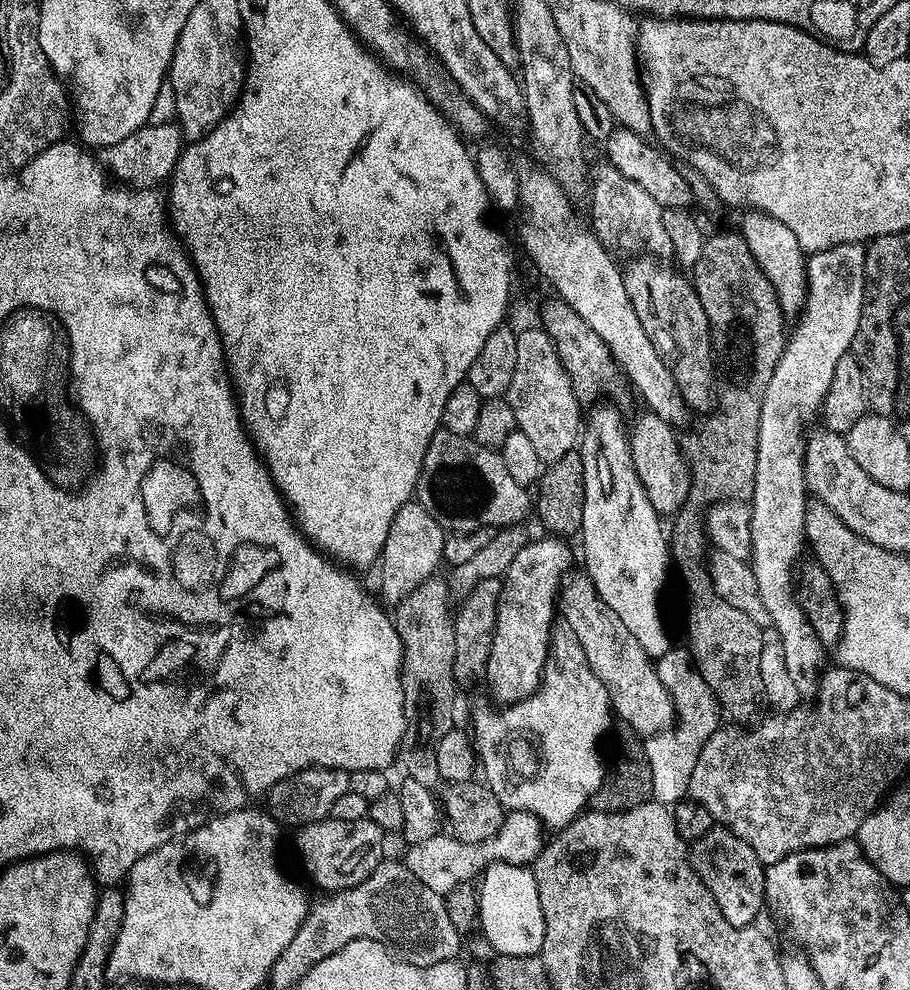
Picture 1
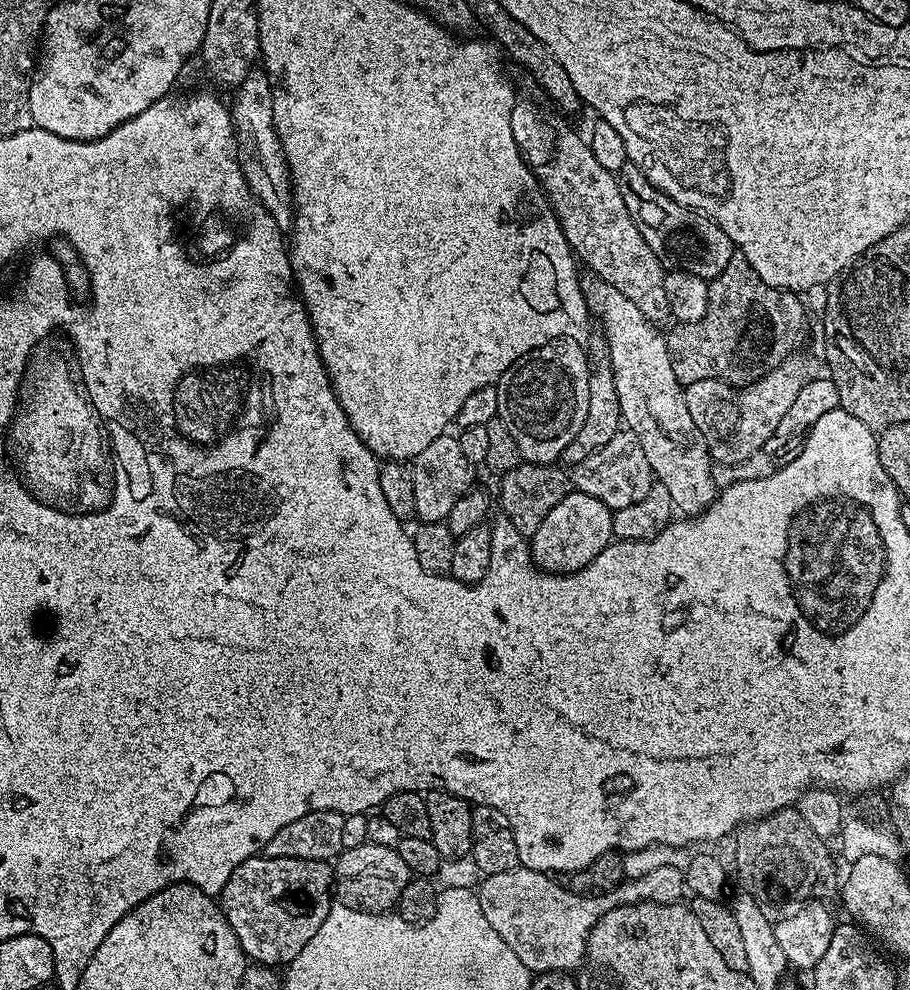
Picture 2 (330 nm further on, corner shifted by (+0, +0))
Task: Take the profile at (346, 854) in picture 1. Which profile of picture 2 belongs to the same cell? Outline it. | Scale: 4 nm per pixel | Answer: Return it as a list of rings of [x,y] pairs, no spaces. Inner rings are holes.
[[[257,854],[246,858],[230,874],[218,903],[236,931],[249,961],[287,966],[326,922],[334,903],[334,868],[326,860],[274,858]]]

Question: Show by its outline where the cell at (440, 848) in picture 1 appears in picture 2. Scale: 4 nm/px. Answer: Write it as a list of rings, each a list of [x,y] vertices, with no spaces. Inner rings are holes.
[[[371,842],[362,846],[346,848],[334,861],[334,896],[337,901],[351,908],[357,908],[363,912],[388,912],[395,909],[400,900],[402,890],[406,890],[408,881],[413,879],[413,872],[409,870],[406,863],[396,852],[395,848],[378,846]]]

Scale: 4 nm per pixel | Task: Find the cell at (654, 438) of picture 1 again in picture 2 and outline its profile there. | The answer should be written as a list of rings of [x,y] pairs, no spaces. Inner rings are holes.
[[[793,354],[778,362],[774,370],[770,370],[752,384],[733,387],[721,380],[703,380],[687,385],[684,389],[686,406],[692,416],[702,418],[704,434],[708,438],[708,451],[711,452],[713,461],[717,465],[740,464],[752,454],[764,450],[766,438],[774,434],[778,421],[786,415],[787,408],[794,403],[794,398],[798,398],[798,390],[802,390],[802,386],[808,379],[810,379],[810,372],[808,372],[807,362],[799,354]]]

